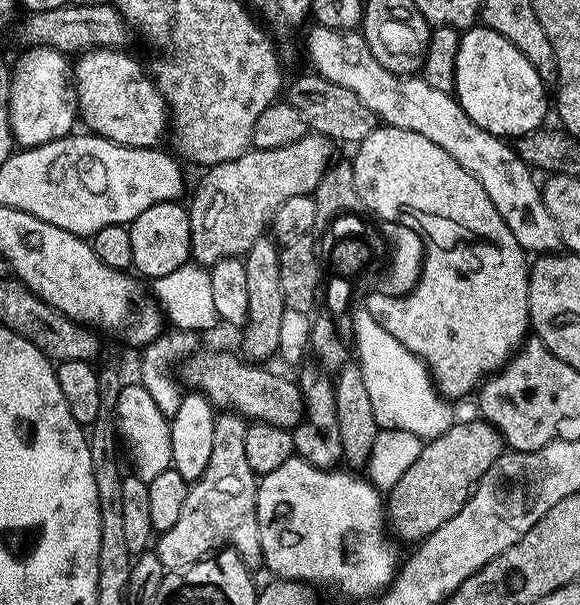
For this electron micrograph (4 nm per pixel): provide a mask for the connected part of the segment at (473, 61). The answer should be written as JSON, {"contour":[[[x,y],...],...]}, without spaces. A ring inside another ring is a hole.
{"contour":[[[476,26],[466,29],[460,35],[453,95],[458,100],[461,110],[465,110],[465,114],[469,114],[469,118],[473,118],[473,122],[477,122],[481,130],[494,136],[504,138],[528,136],[529,133],[544,127],[546,120],[543,119],[546,118],[547,112],[549,116],[549,92],[541,82],[537,70],[529,66],[529,58],[525,58],[525,54],[521,54],[521,50],[513,46],[513,42],[501,38],[501,34],[497,34],[492,28]]]}

